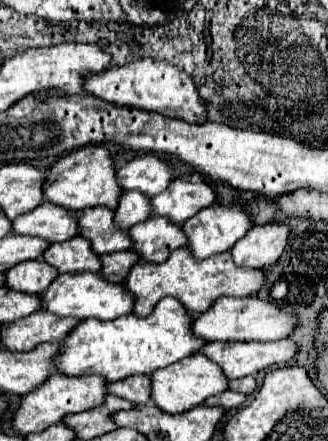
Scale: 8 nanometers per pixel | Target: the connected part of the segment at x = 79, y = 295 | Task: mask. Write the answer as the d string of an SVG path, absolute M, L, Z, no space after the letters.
M62 273L58 275L50 287L40 295L40 309L54 313L58 317L76 317L76 319L114 319L120 315L128 315L132 311L132 295L124 289L124 285L112 285L104 281L98 273Z

